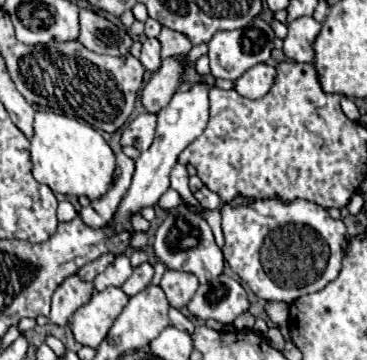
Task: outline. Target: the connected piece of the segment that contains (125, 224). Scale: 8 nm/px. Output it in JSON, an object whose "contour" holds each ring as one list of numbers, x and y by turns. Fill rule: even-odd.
{"contour":[[193,84,193,88,189,92,175,92,171,102,163,110,159,110,159,114,157,114,157,118,159,118,157,120,157,132,155,132,155,140,153,140,151,148,147,152,141,152,141,156,135,160,135,174,133,174,131,186,125,192,125,196,121,198,113,220,109,222,109,226,113,226,113,230,115,230,115,234,119,234,119,232,131,234,131,248,135,248,135,250,147,246,147,236,143,232,133,230,131,216,139,214,143,208,155,206,159,202,159,198,169,188,169,174,171,174,173,166,177,164,179,154,195,138,199,138,203,134,203,130,209,122,207,90,209,90,207,84]]}

